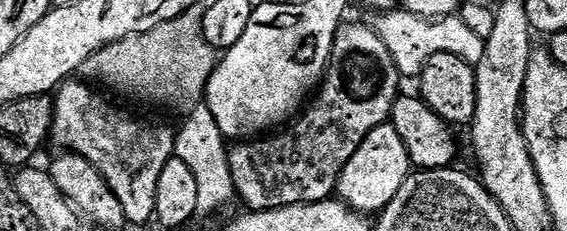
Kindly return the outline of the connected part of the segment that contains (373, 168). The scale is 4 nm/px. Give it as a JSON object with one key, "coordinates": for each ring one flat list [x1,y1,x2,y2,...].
{"coordinates":[[381,124,363,139,359,149,352,155,351,161,347,161,337,181,336,196,350,210,364,215,379,213,394,199,395,193,402,187,412,167,408,150,399,133,392,124]]}

